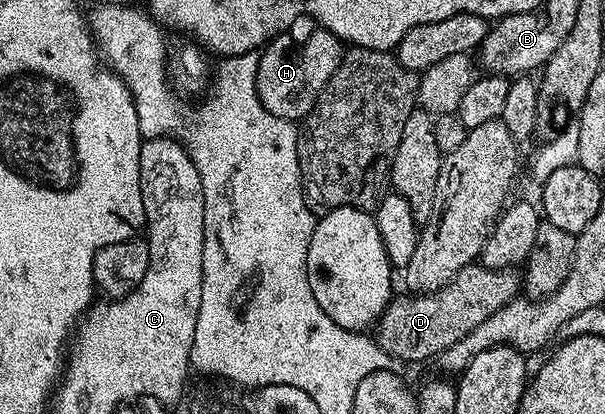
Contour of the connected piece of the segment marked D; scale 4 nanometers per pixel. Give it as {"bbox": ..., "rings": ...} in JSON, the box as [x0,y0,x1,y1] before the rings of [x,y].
{"bbox":[375,263,523,363],"rings":[[[480,263],[468,265],[455,275],[455,279],[451,279],[451,283],[439,287],[439,291],[404,295],[405,297],[394,296],[389,306],[383,311],[381,320],[375,326],[376,343],[387,355],[406,363],[425,361],[428,357],[440,358],[441,353],[447,351],[447,347],[455,347],[455,343],[459,343],[459,339],[463,339],[468,333],[475,331],[475,327],[479,327],[479,323],[491,319],[491,315],[495,315],[495,311],[499,311],[499,307],[511,303],[514,297],[522,292],[522,289],[523,277],[520,272],[513,269],[488,269]]]}

